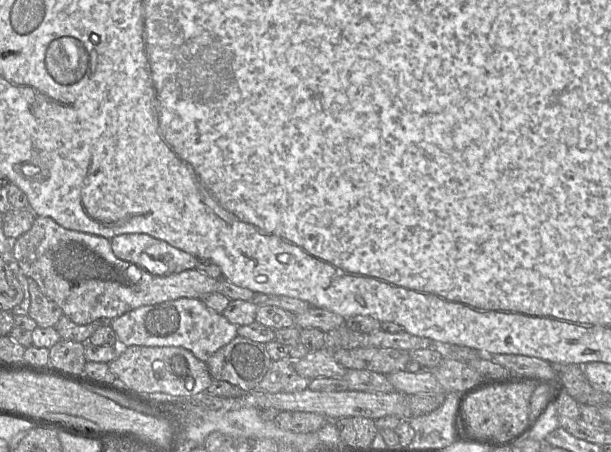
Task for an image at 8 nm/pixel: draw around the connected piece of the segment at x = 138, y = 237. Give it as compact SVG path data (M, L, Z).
M122 234L110 239L110 243L116 257L133 263L152 275L162 276L194 269L199 260L194 255L175 248L167 242L154 238L148 234Z

